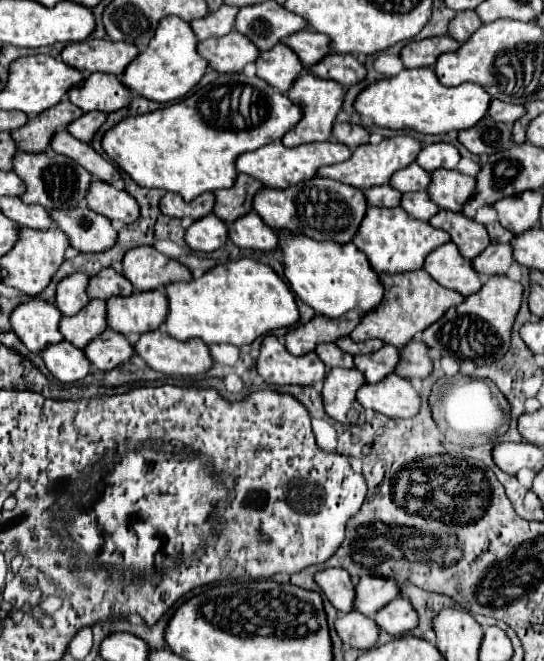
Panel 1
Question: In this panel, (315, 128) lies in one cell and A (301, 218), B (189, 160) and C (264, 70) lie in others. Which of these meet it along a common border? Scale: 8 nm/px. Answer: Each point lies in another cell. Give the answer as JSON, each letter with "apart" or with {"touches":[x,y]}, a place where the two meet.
{"A":"apart","B":{"touches":[300,119]},"C":{"touches":[295,81]}}

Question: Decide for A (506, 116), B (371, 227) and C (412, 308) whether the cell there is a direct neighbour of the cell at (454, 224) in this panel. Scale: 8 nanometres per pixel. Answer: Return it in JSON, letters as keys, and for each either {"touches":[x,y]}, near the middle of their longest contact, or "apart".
{"A":"apart","B":{"touches":[441,229]},"C":"apart"}

